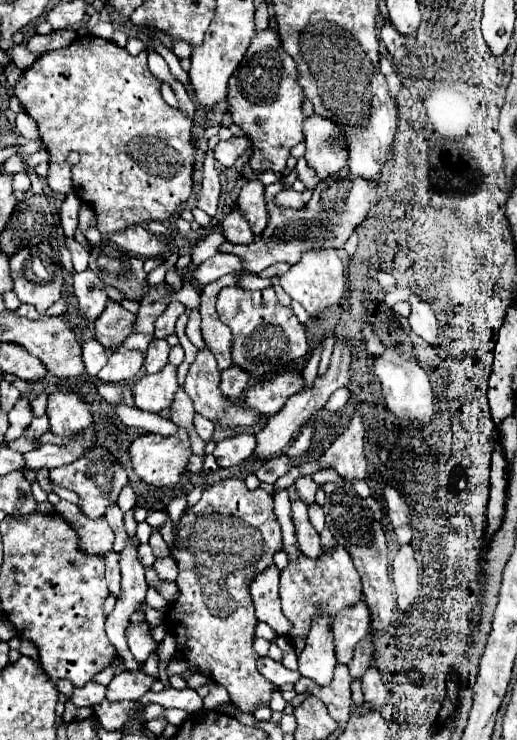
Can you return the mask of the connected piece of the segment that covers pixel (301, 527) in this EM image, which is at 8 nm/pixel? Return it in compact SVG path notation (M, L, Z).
M294 486L288 488L288 494L290 494L290 502L292 502L292 520L296 526L298 548L308 558L320 558L320 552L322 552L320 536L316 534L316 530L312 528L312 524L308 520L308 506L304 506L304 502L298 498Z

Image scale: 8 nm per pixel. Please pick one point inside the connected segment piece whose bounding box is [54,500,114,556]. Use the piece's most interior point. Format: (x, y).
(95, 536)

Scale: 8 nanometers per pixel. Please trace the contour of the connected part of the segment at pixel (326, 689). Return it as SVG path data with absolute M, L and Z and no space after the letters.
M338 664L336 670L334 670L334 678L328 686L320 686L320 684L314 684L306 678L300 678L296 684L294 684L294 690L298 694L304 694L310 690L312 696L320 698L328 712L332 714L332 718L336 718L336 722L340 724L346 724L348 718L350 718L350 704L352 704L352 698L350 698L350 674L348 674L348 668Z

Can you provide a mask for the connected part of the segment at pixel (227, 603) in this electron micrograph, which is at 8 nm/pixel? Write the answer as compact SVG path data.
M228 478L220 480L214 486L208 486L196 506L192 506L186 514L182 514L178 524L178 540L172 556L178 564L178 590L180 596L170 612L166 612L166 626L172 636L178 640L178 656L190 662L190 668L212 678L220 686L228 690L230 702L238 706L242 712L254 712L254 708L264 702L268 704L270 694L278 690L268 682L258 670L254 652L254 632L256 632L256 616L250 598L252 580L272 566L272 556L282 550L282 532L274 514L274 500L262 488L248 490L244 480Z

